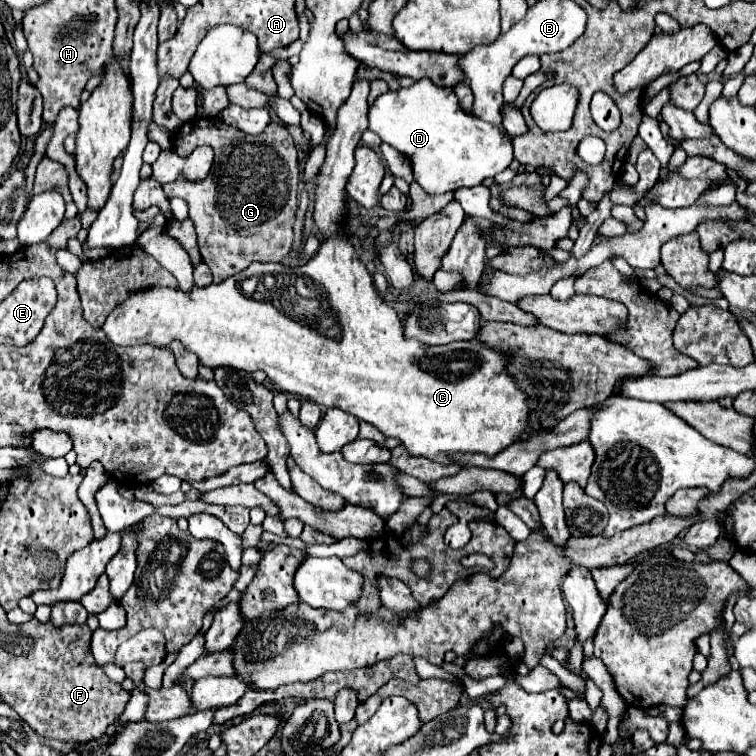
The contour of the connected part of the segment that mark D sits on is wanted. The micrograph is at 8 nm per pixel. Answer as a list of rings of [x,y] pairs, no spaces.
[[[419,80],[411,88],[401,88],[399,92],[385,92],[379,96],[369,110],[369,130],[377,132],[385,144],[393,146],[411,160],[413,176],[427,194],[445,194],[449,190],[477,186],[485,178],[497,176],[513,162],[513,138],[499,126],[461,112],[453,90],[435,86],[431,80]]]

